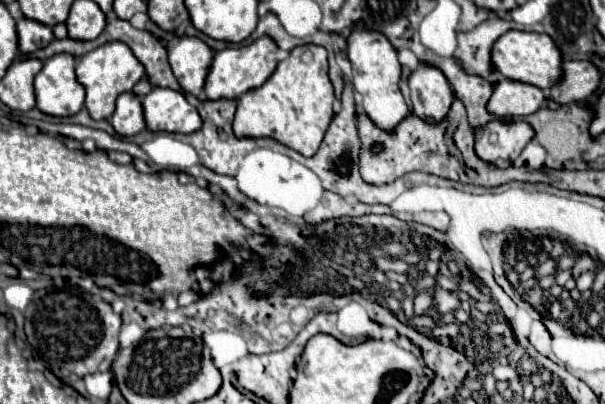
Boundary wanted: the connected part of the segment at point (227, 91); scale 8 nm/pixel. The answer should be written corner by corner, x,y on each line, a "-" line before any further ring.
262,36
262,38
254,40
252,44
238,46
238,48
224,48
224,50
216,52
210,74
206,78
206,86
204,86
204,92
206,92
208,100
240,98
246,90
262,86
272,76
272,72
276,70
278,62
268,58
268,54
274,52
274,50
278,50
276,42
270,36

